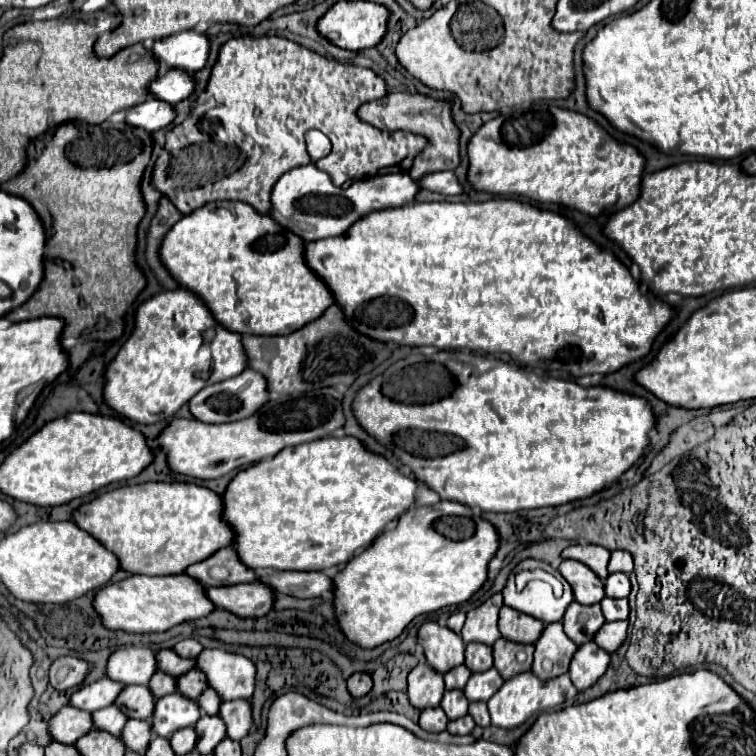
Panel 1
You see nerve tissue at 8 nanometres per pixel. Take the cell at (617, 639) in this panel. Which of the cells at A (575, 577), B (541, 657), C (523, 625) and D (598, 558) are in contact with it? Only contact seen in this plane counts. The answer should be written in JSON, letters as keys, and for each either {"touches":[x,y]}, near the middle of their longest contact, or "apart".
{"A":"apart","B":"apart","C":"apart","D":"apart"}

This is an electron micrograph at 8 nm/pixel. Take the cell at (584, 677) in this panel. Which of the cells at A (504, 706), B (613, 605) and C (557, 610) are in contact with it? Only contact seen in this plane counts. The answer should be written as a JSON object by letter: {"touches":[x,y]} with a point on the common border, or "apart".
{"A":{"touches":[572,683]},"B":"apart","C":"apart"}

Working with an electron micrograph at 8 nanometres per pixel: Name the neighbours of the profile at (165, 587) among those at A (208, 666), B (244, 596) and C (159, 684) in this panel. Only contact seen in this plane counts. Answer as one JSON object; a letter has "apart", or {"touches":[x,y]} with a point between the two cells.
{"A":"apart","B":{"touches":[209,599]},"C":"apart"}

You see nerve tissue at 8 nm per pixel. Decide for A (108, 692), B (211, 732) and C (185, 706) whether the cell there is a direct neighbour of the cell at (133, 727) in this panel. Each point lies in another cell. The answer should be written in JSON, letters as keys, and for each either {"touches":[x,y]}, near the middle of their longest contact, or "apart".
{"A":"apart","B":"apart","C":{"touches":[151,729]}}

